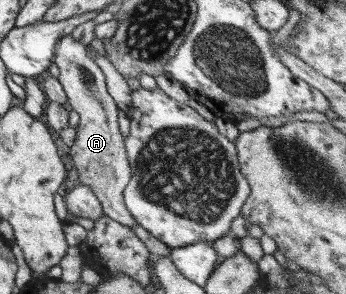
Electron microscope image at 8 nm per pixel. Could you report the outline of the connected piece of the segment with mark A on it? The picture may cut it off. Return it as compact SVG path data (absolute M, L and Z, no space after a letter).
M70 34L60 38L54 46L53 63L59 69L56 78L67 97L68 105L79 115L75 140L69 147L70 159L74 165L72 176L92 191L100 203L102 214L132 229L132 226L136 227L137 224L125 209L122 198L122 191L130 180L130 167L124 137L117 124L119 108L106 92L104 76L85 52L85 46L72 39Z

